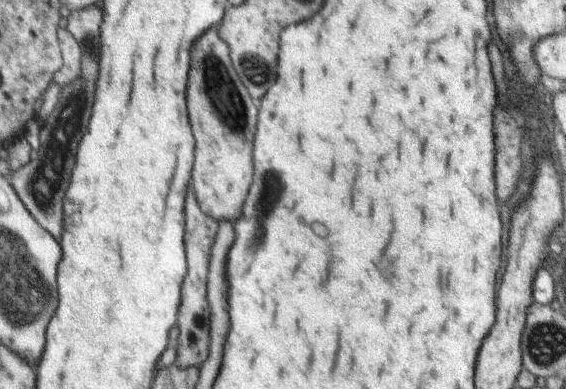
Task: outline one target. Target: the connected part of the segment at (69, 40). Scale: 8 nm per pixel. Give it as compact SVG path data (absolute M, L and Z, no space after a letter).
M67 27L59 28L59 41L63 51L63 65L53 80L59 82L63 89L67 84L73 83L82 72L82 50L80 43Z

